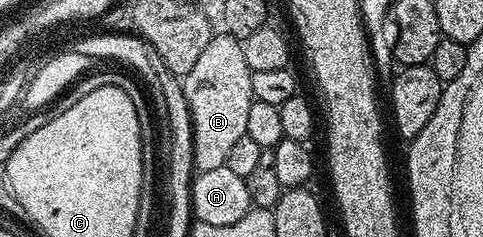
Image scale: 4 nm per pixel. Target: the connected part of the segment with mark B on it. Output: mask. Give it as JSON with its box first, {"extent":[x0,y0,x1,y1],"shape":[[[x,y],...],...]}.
{"extent":[182,34,253,172],"shape":[[[216,34],[206,46],[206,50],[202,50],[198,62],[194,62],[190,74],[182,77],[184,97],[192,115],[192,163],[196,172],[225,167],[234,142],[246,136],[246,121],[253,102],[250,90],[252,74],[250,66],[246,66],[246,54],[242,54],[241,41],[227,34]]]}

